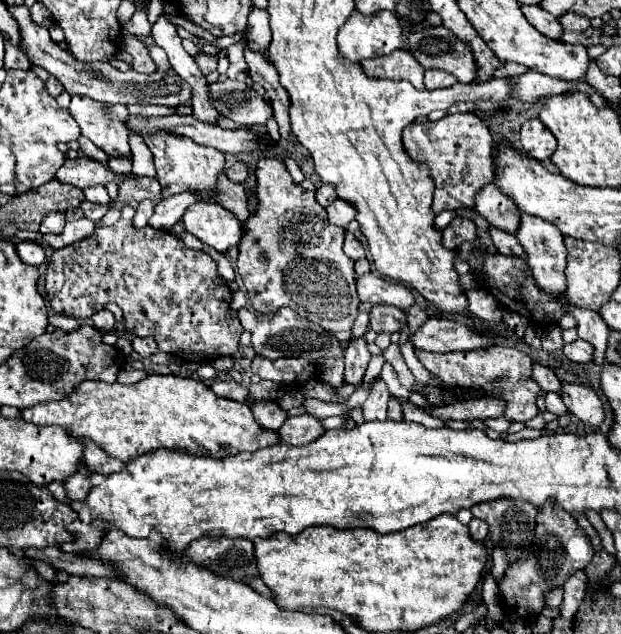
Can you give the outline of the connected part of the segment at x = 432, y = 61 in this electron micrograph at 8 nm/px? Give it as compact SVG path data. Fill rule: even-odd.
M435 26L409 36L411 54L423 68L439 68L469 84L477 76L477 62L467 42L459 40L449 28Z

